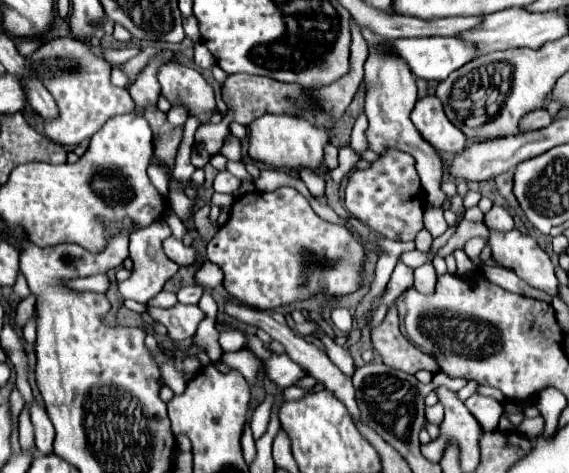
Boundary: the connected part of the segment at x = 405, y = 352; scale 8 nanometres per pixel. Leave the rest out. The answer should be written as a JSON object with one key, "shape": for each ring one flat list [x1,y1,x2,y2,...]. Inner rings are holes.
{"shape":[[396,303,388,309,384,321,372,327,372,347,382,357,382,361,406,373,416,373,418,369,428,369,432,373,438,371,438,363,432,355,418,351,408,339,398,333,398,309]]}

